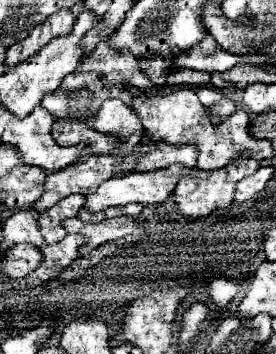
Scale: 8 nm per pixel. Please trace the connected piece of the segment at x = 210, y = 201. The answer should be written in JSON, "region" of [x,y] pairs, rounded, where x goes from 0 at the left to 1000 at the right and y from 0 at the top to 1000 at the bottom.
{"region":[[[862,449],[848,460],[833,460],[826,472],[812,477],[783,477],[783,483],[761,483],[761,500],[736,511],[714,500],[688,494],[663,497],[645,517],[645,528],[630,534],[630,573],[645,579],[645,596],[667,619],[732,619],[732,613],[754,613],[761,602],[775,602],[783,590],[819,590],[833,585],[841,562],[848,562],[848,534],[855,534],[855,517],[899,494],[920,494],[935,483],[942,460],[928,449]]]}

